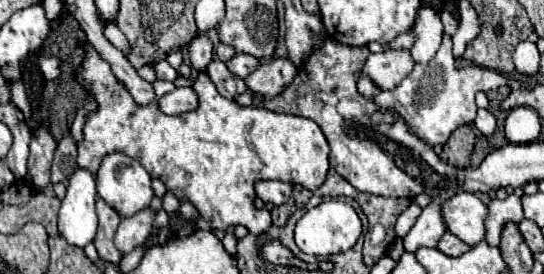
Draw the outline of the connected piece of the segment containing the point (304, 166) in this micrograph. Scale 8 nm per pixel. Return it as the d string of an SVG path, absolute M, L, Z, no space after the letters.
M204 34L190 42L190 60L200 72L200 80L194 84L200 106L194 112L176 116L164 114L158 102L138 106L94 46L80 40L78 46L84 50L84 60L72 76L88 90L90 100L98 104L98 110L88 114L84 140L78 144L78 166L92 176L96 176L106 154L122 152L138 160L152 178L160 178L180 202L194 204L212 230L226 232L242 224L254 236L266 234L272 226L268 212L254 206L256 182L282 178L308 190L322 186L328 172L330 146L318 124L302 116L276 114L258 106L242 108L234 100L220 96L214 82L206 76L206 66L212 60L212 44Z

